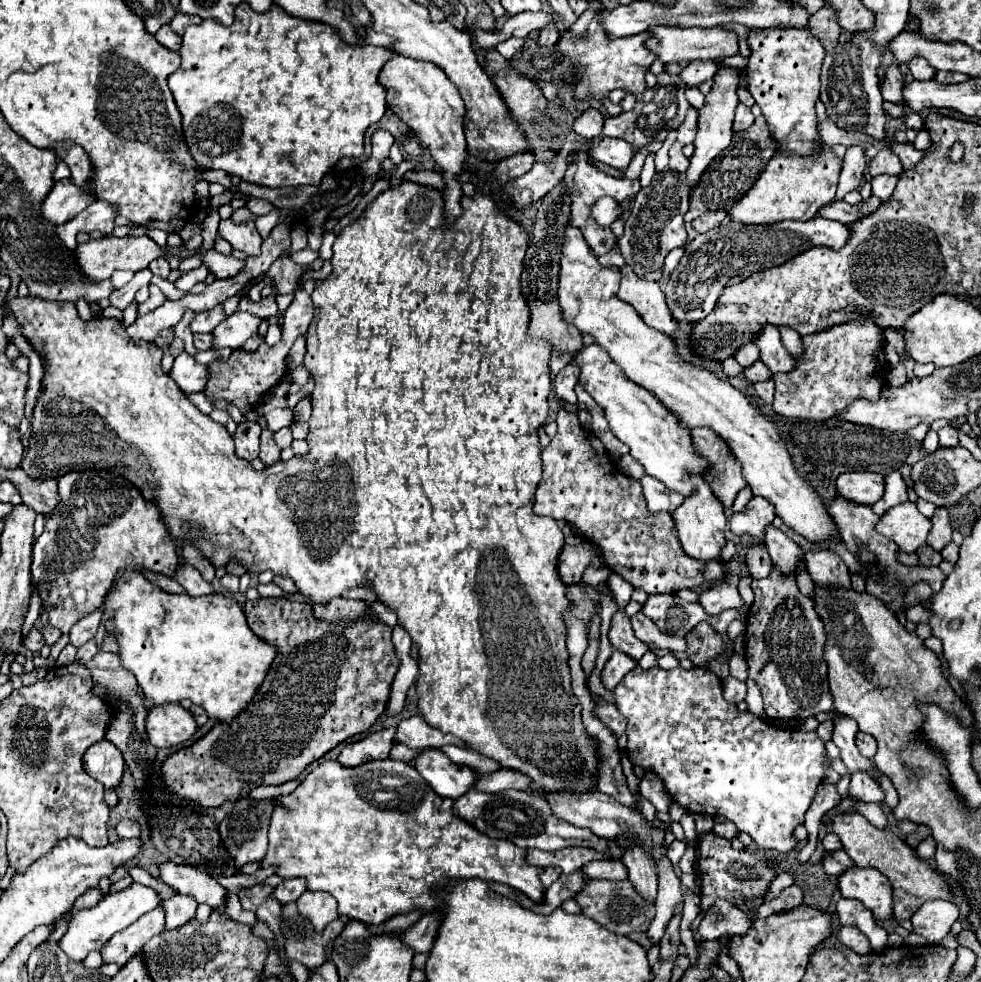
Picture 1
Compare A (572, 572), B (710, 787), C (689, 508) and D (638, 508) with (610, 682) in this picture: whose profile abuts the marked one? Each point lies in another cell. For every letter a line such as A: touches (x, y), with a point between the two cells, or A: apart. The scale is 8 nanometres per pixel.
A: apart
B: touches (624, 676)
C: apart
D: apart

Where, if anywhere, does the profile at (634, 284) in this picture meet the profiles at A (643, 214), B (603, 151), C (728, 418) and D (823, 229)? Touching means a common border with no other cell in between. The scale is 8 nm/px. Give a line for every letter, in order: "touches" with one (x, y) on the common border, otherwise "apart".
A: touches (633, 270)
B: apart
C: touches (636, 310)
D: touches (668, 307)

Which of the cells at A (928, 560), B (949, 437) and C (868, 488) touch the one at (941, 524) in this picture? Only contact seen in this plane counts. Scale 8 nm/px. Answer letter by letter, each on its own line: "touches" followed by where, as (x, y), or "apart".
A: touches (932, 548)
B: apart
C: apart

